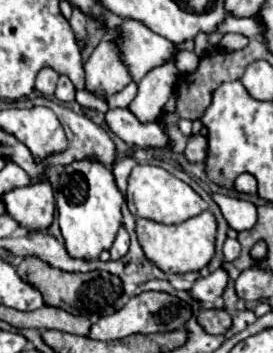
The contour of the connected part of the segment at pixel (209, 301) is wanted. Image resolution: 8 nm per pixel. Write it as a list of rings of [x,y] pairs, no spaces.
[[[224,268],[214,270],[210,276],[206,278],[198,278],[194,288],[190,288],[188,292],[204,306],[204,308],[216,308],[216,304],[220,302],[224,290],[228,286],[228,272]]]

